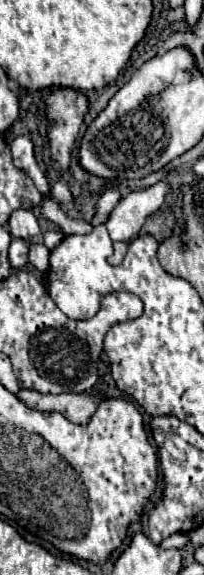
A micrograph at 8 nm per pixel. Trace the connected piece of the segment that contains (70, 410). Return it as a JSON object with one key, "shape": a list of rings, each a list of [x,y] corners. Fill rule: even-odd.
{"shape":[[[21,389],[17,397],[31,409],[37,411],[57,411],[65,415],[71,423],[85,425],[89,423],[91,415],[95,413],[99,399],[85,393],[85,395],[73,395],[73,393],[61,393],[61,395],[41,395],[37,391],[25,391]]]}

